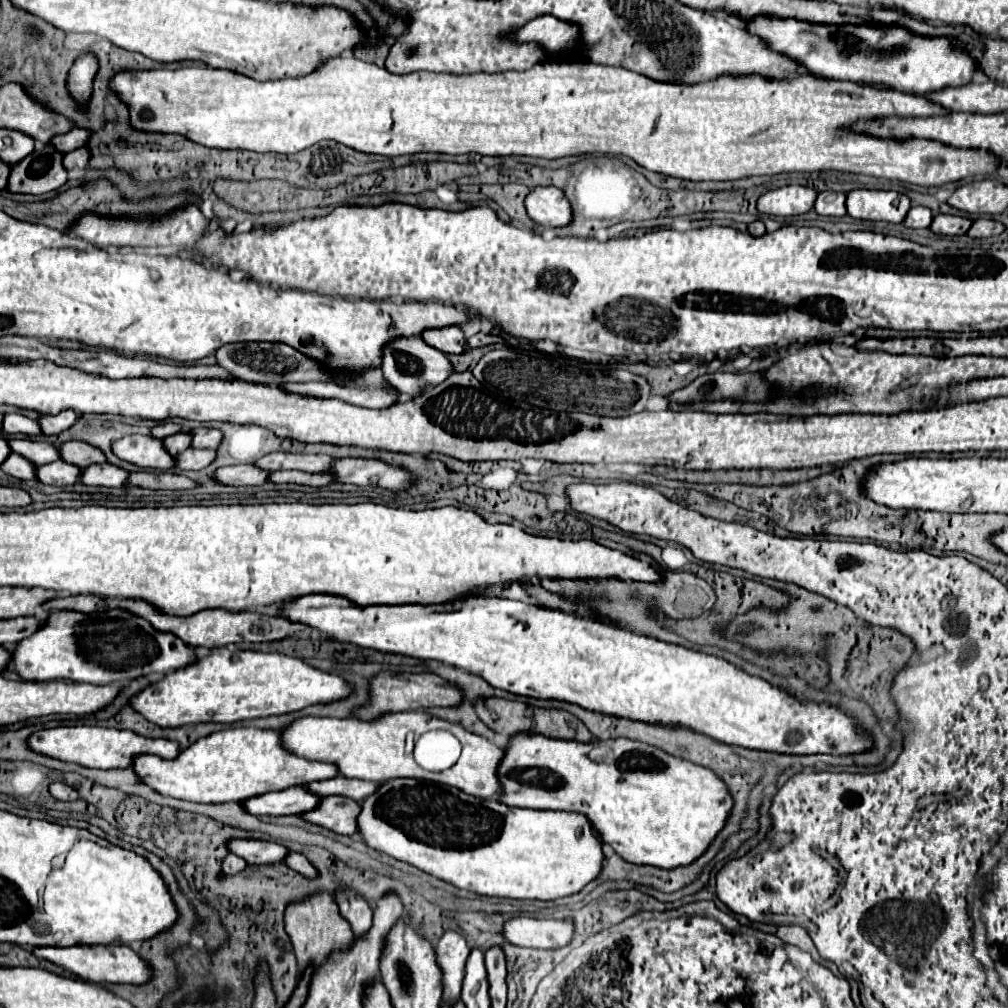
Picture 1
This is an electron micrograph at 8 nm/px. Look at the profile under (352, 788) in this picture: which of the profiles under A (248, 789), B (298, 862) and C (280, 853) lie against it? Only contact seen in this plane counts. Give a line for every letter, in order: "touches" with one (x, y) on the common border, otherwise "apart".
A: touches (320, 780)
B: apart
C: apart

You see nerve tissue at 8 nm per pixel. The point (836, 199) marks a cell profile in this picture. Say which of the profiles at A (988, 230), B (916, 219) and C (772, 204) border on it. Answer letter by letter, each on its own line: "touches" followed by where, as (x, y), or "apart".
A: apart
B: apart
C: touches (815, 199)

